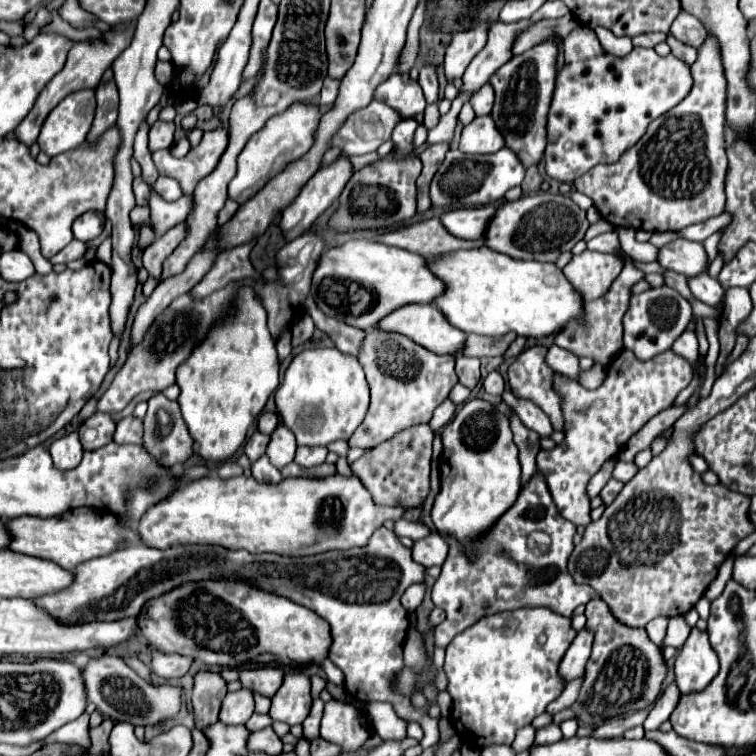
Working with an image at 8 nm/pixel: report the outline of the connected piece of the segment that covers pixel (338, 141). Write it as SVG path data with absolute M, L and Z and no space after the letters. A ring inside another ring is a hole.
M373 101L369 107L363 107L357 115L351 115L345 121L331 145L339 147L347 155L373 153L391 137L393 127L403 119L405 117L385 101Z

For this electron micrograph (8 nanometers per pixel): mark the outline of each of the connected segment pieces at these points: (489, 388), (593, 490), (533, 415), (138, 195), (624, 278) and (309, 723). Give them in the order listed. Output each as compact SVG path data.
M491 371L491 373L485 377L483 389L485 389L489 395L501 395L501 393L503 393L505 381L503 381L503 377L499 375L499 371Z
M617 459L607 460L601 467L601 469L592 477L589 485L587 486L587 494L590 499L597 496L601 489L606 485L606 483L611 479L612 472L617 463Z
M509 389L503 393L503 401L515 409L515 413L519 415L519 419L533 431L537 431L541 437L551 437L553 427L549 417L533 403L525 401L525 399L517 399Z
M139 177L133 181L133 191L135 191L135 199L137 203L149 203L149 185Z
M625 255L623 261L625 267L621 275L613 281L613 287L603 295L603 299L595 299L585 305L585 311L589 311L589 327L569 327L569 331L561 331L561 335L557 335L555 339L559 347L573 351L577 357L591 357L603 367L607 367L609 361L623 351L623 317L629 309L629 301L633 295L631 287L645 277L645 273L635 267L635 261L631 257Z
M317 699L317 701L313 703L313 707L311 707L309 717L303 721L303 739L309 741L309 737L311 737L311 739L319 737L319 721L321 721L321 713L323 713L323 701Z

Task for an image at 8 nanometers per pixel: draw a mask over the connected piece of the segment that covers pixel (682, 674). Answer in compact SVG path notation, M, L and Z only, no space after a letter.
M693 627L689 639L675 657L675 683L681 693L705 689L719 673L719 657L707 641L707 633Z

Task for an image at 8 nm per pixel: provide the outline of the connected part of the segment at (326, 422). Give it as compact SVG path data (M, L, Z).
M305 349L297 353L285 371L281 387L275 391L275 405L281 421L297 437L297 445L327 445L337 439L349 439L353 431L361 425L365 411L369 407L369 387L359 361L353 355L341 353L339 349Z

